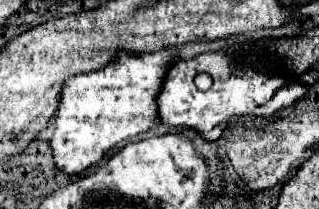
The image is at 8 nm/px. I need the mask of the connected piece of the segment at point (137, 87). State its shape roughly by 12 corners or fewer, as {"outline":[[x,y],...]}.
{"outline":[[167,53],[115,55],[61,91],[49,147],[81,173],[157,123]]}

